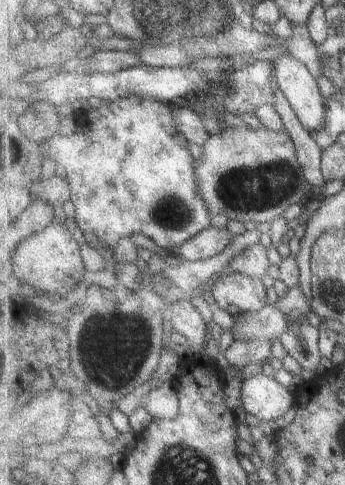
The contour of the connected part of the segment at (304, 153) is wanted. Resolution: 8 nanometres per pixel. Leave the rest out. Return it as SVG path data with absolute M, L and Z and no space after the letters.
M275 73L272 74L272 82L274 82L274 90L276 90L274 106L278 110L278 114L282 116L286 129L295 140L299 151L300 164L304 168L304 176L308 178L308 182L314 188L322 188L327 183L322 170L323 148L316 142L311 132L308 132L308 128L302 124L298 113L294 110L294 106L290 104L286 94L282 92Z

